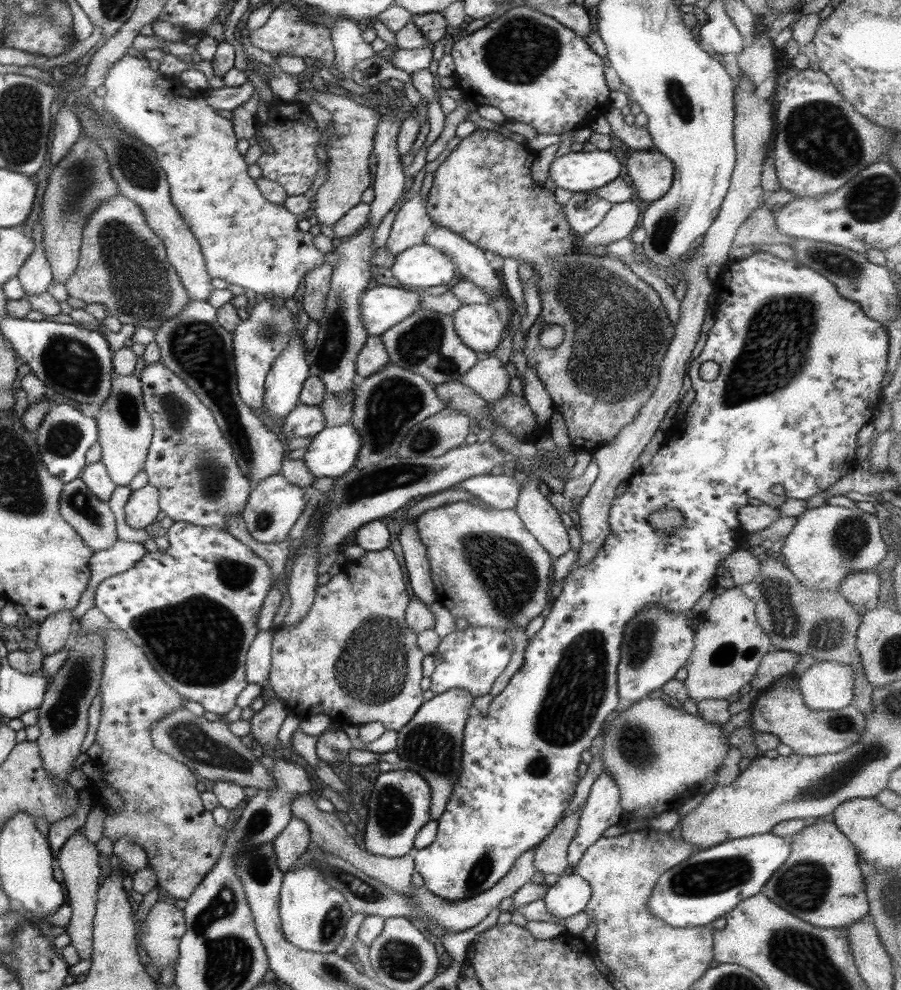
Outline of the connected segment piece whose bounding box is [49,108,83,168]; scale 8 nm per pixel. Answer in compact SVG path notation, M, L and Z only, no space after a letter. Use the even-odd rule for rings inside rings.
M70 108L59 110L56 115L54 126L54 140L52 140L52 150L50 150L50 164L55 166L70 153L70 149L76 145L76 141L80 138L83 128L76 119L76 114Z

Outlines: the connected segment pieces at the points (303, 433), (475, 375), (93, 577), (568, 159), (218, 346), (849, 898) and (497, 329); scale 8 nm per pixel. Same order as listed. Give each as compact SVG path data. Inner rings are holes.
M300 402L281 422L281 432L290 438L313 437L324 427L324 415L319 407Z
M498 356L480 360L462 376L460 382L492 404L511 393L511 377L506 371L505 362L506 359Z
M118 540L108 548L94 553L90 558L88 569L90 569L90 582L86 592L82 594L80 602L72 610L75 625L78 624L80 618L95 607L95 595L98 586L112 576L119 573L126 572L133 568L144 556L146 556L146 549L142 543Z
M573 152L556 157L549 176L557 188L570 192L594 192L625 174L624 161L617 152Z
M204 299L191 300L187 307L174 318L167 320L160 328L155 330L155 341L161 351L161 363L179 376L194 392L195 395L212 412L222 434L234 449L240 472L251 482L254 489L268 476L281 472L284 456L283 442L275 433L267 429L262 418L242 402L237 389L236 367L234 366L234 346L231 332L228 332L217 317L217 309Z
M832 818L809 821L791 840L790 856L762 888L773 903L804 922L825 929L847 927L868 916L869 902L857 848Z
M490 304L462 305L453 314L456 334L476 353L489 353L508 342L510 328Z

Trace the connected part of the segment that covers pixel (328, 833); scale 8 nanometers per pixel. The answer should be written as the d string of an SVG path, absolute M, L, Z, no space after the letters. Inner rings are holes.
M300 793L291 800L291 811L294 817L298 817L308 825L312 844L321 850L329 851L342 860L346 860L358 870L383 882L395 891L400 891L403 895L411 895L409 884L412 882L412 874L415 872L416 848L401 857L387 857L368 852L364 847L358 845L354 838L346 832L346 821L339 813L320 810L316 807L315 801L308 793Z

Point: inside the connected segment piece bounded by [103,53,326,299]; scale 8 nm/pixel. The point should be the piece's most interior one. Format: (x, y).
(246, 240)

